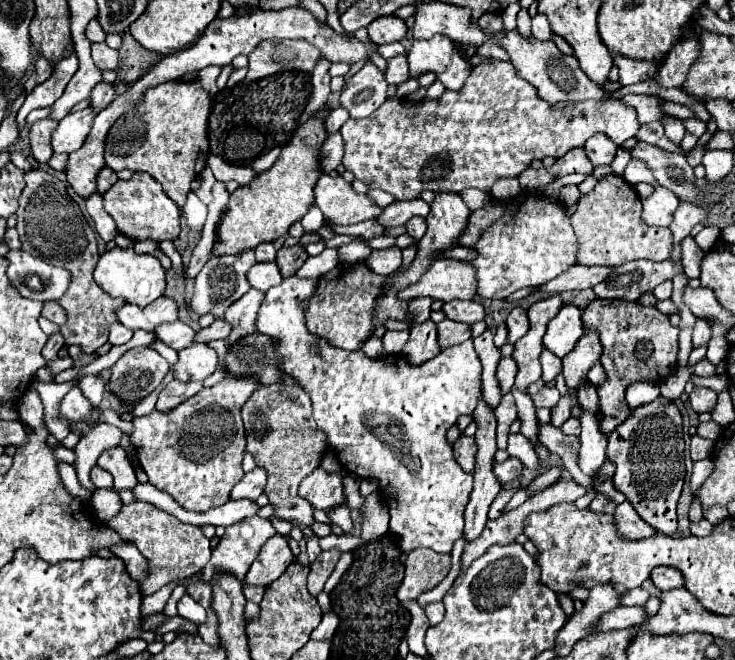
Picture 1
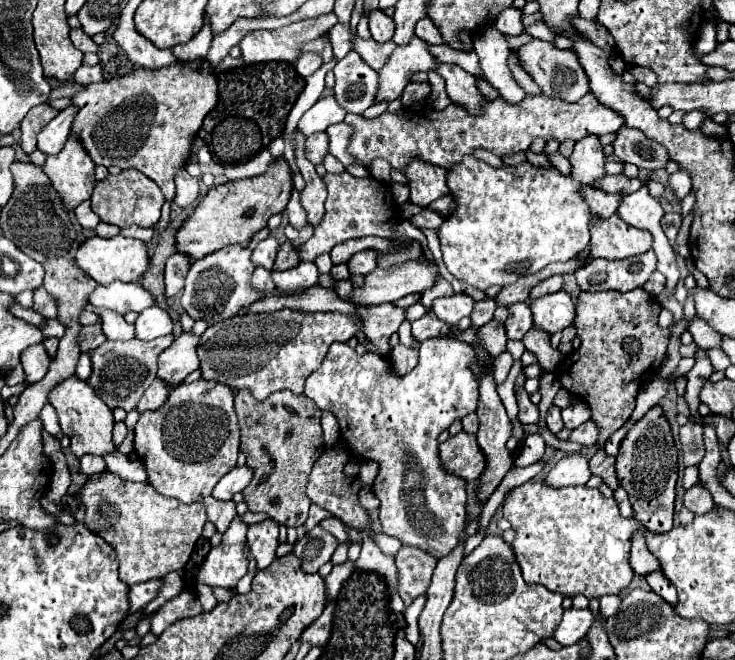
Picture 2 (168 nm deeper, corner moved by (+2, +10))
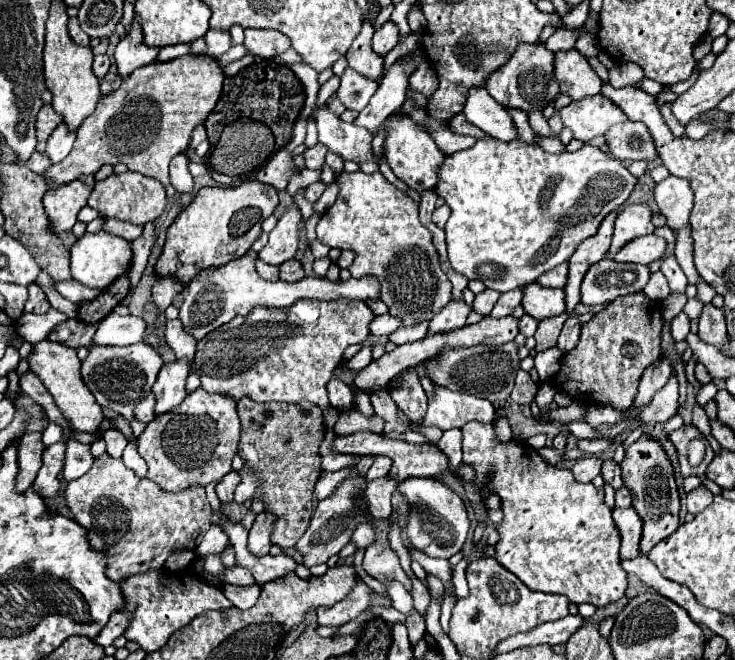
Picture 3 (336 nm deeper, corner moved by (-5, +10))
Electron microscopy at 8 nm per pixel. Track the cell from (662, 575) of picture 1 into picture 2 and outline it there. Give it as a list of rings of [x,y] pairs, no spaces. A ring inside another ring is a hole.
[[[636,532],[636,536],[632,536],[632,544],[630,544],[630,564],[632,570],[636,574],[646,574],[646,572],[656,572],[660,570],[660,564],[656,560],[656,556],[646,548],[646,540],[644,540],[644,532]]]

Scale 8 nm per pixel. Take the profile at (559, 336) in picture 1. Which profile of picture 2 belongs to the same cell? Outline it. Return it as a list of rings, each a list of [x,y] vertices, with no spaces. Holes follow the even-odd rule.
[[[564,290],[528,300],[528,306],[534,316],[534,326],[542,328],[548,334],[556,334],[574,322],[576,304]]]

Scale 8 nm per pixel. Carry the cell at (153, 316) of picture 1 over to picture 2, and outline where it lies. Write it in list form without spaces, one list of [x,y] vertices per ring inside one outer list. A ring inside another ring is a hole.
[[[112,282],[110,286],[96,286],[94,292],[88,296],[88,302],[94,306],[110,308],[118,314],[124,312],[142,312],[144,308],[156,304],[150,292],[140,288],[140,284],[120,284]]]

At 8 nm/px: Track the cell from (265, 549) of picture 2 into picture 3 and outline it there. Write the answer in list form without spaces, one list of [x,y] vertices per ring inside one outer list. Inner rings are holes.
[[[267,512],[257,514],[253,528],[249,530],[249,548],[255,556],[267,556],[273,542],[271,542],[271,516]]]

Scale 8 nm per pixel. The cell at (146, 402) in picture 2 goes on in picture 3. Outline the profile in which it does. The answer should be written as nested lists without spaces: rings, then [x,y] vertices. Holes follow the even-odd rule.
[[[147,394],[137,406],[135,406],[135,418],[141,420],[141,422],[151,422],[155,416],[155,396],[153,394]]]

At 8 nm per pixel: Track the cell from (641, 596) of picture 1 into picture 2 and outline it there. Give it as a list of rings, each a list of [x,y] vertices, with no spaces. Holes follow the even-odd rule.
[[[602,596],[600,598],[600,616],[602,618],[610,618],[616,610],[618,610],[618,606],[620,606],[620,596]]]

